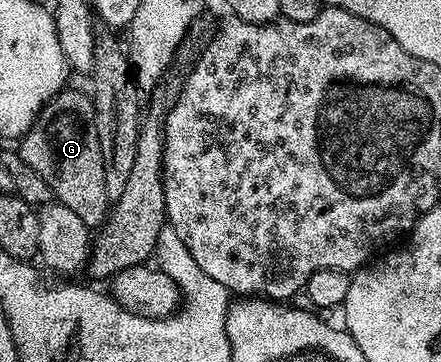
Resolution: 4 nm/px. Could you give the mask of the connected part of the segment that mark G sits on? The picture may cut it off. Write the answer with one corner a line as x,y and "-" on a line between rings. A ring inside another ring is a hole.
60,90
37,114
33,126
19,142
23,161
31,164
51,188
54,199
62,202
83,224
97,228
111,213
107,183
103,177
103,148
99,148
99,132
95,128
92,97
81,90

